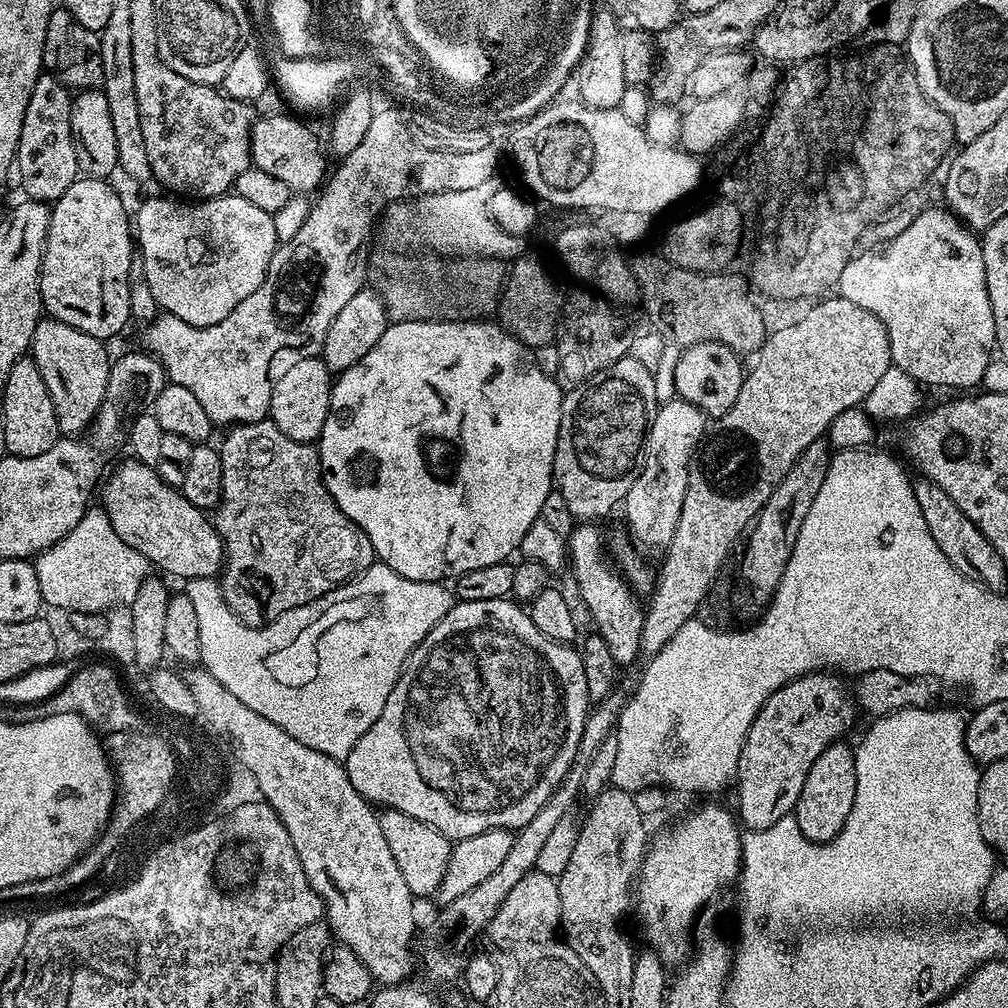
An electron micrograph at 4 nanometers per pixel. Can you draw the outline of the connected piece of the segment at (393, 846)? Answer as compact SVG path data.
M384 808L379 813L379 818L382 835L390 845L390 854L394 854L394 862L398 862L398 870L402 870L402 878L406 886L410 886L413 897L435 897L447 872L453 841L434 830L434 826L418 822L418 818L410 818L410 814L402 814L392 808Z

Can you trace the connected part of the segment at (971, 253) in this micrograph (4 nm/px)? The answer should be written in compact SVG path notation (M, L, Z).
M941 206L941 208L928 208L925 212L916 212L913 215L912 221L910 222L910 226L906 228L902 232L902 234L893 238L893 240L887 241L883 246L884 248L880 248L877 252L864 252L861 251L859 254L853 256L852 260L846 266L846 270L842 270L842 274L840 275L840 282L838 285L839 295L845 296L847 300L850 302L854 302L854 306L862 306L862 310L870 310L870 314L874 314L877 316L881 322L886 326L886 334L890 338L890 354L892 355L892 363L894 365L895 371L897 372L905 372L906 374L910 374L910 378L914 378L917 384L921 386L927 386L927 384L933 384L936 388L968 388L964 390L972 390L972 388L977 384L977 386L983 385L984 375L986 374L986 370L988 369L988 364L994 359L994 353L996 352L996 327L994 326L994 310L990 306L990 294L986 290L986 266L984 265L984 259L982 258L982 240L979 235L973 229L969 228L963 220L960 219L959 216L956 215L955 212L949 210L947 207Z

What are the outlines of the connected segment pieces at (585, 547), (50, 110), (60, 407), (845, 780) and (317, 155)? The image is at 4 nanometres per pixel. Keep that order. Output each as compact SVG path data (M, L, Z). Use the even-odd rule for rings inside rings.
M580 522L572 529L566 543L568 546L568 558L572 576L576 579L576 588L580 591L580 596L584 599L584 604L588 607L588 612L592 615L592 620L597 624L598 635L606 642L610 649L610 655L613 656L614 662L618 666L632 664L636 659L642 656L640 647L642 646L642 622L644 621L644 608L639 604L637 593L629 587L627 581L611 563L610 556L606 551L606 542L604 546L604 536L599 532L597 525L592 522Z
M41 74L34 82L26 114L22 118L22 134L18 138L15 175L20 175L23 195L41 204L51 205L81 175L76 153L76 137L72 134L72 102L74 96L65 84L51 74Z
M42 318L36 324L30 359L38 366L46 390L50 390L50 402L54 402L54 414L61 433L83 433L95 418L98 406L102 406L110 374L108 347L105 341L68 328L60 320Z
M837 742L826 746L822 754L810 766L810 774L806 774L806 782L802 782L802 794L798 794L798 802L794 815L798 822L798 830L810 842L825 844L830 842L846 826L846 818L850 818L850 806L854 806L854 790L856 789L856 753L848 742Z
M264 116L253 119L250 134L251 167L270 174L288 187L289 193L312 192L325 183L330 172L320 140L300 120L292 116ZM316 188L316 189L315 189Z

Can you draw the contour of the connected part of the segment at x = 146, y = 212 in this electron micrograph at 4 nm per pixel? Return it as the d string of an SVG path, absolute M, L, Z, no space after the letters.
M235 194L215 196L212 200L199 202L185 202L180 198L164 196L146 201L134 212L134 244L144 267L150 294L156 299L157 309L167 315L195 328L214 326L222 322L222 318L226 318L226 314L230 314L238 302L250 298L250 294L262 286L272 255L278 247L273 213L258 210Z

